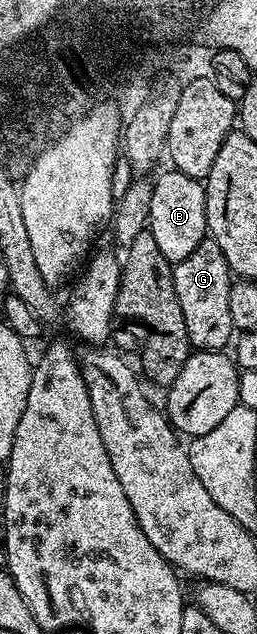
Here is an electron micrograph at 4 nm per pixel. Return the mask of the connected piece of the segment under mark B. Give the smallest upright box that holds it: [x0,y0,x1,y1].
[147,171,208,262]

